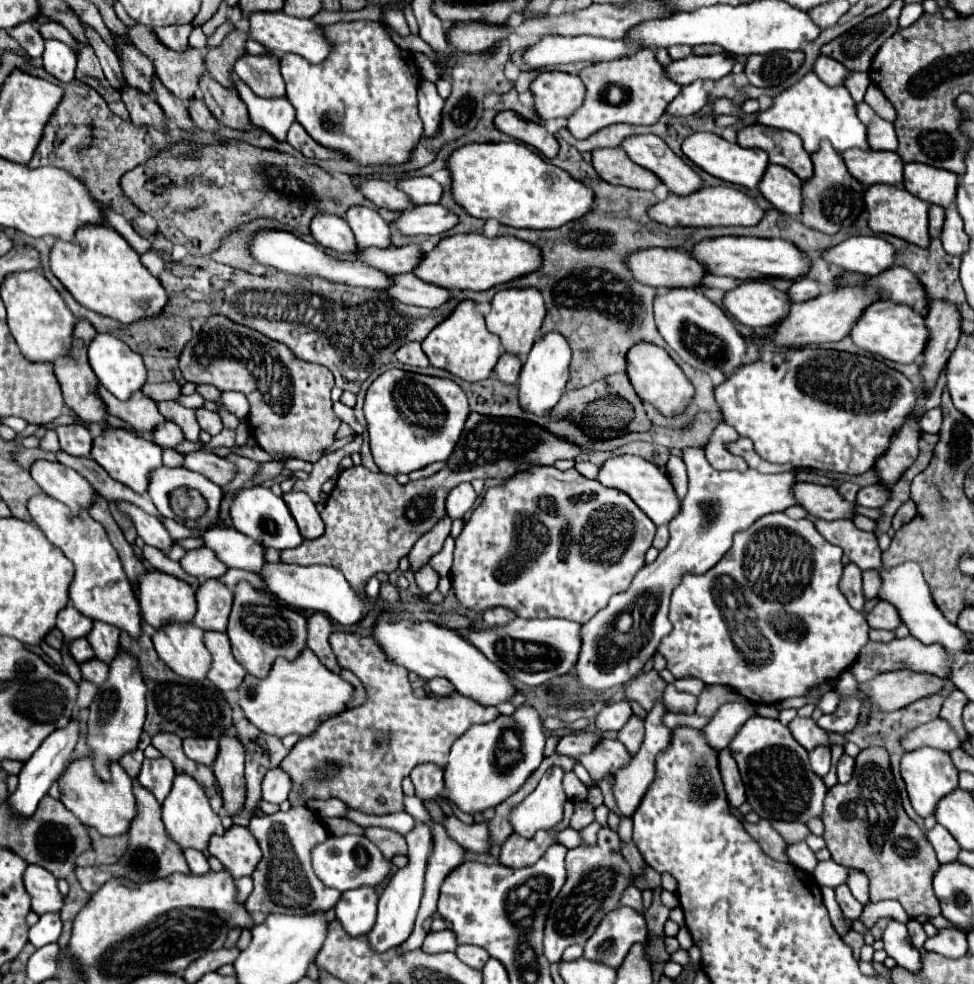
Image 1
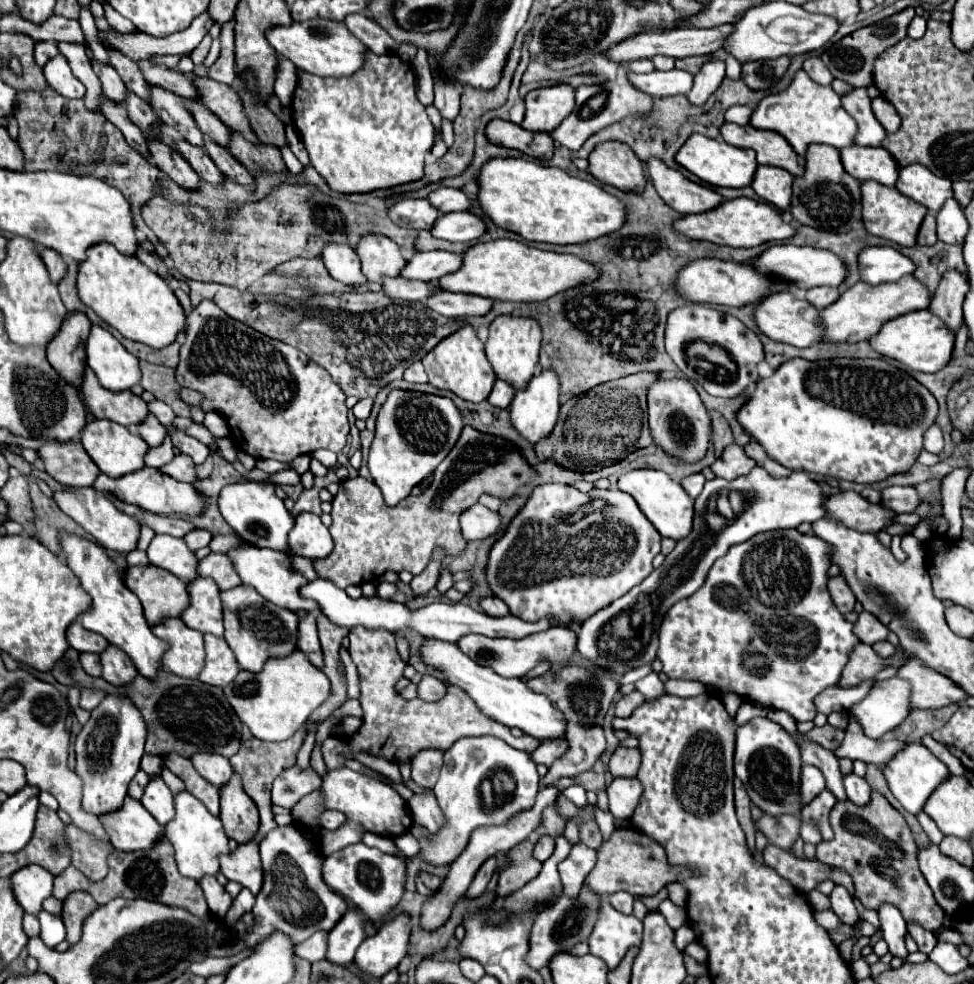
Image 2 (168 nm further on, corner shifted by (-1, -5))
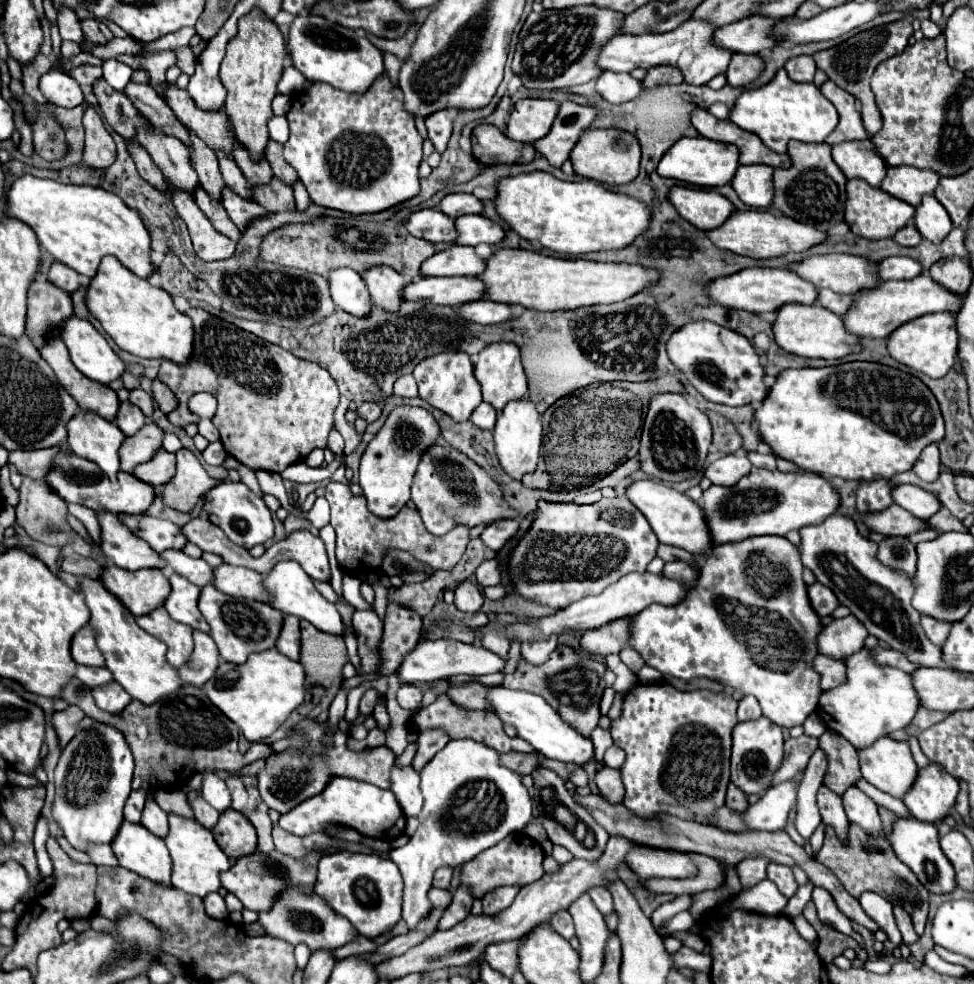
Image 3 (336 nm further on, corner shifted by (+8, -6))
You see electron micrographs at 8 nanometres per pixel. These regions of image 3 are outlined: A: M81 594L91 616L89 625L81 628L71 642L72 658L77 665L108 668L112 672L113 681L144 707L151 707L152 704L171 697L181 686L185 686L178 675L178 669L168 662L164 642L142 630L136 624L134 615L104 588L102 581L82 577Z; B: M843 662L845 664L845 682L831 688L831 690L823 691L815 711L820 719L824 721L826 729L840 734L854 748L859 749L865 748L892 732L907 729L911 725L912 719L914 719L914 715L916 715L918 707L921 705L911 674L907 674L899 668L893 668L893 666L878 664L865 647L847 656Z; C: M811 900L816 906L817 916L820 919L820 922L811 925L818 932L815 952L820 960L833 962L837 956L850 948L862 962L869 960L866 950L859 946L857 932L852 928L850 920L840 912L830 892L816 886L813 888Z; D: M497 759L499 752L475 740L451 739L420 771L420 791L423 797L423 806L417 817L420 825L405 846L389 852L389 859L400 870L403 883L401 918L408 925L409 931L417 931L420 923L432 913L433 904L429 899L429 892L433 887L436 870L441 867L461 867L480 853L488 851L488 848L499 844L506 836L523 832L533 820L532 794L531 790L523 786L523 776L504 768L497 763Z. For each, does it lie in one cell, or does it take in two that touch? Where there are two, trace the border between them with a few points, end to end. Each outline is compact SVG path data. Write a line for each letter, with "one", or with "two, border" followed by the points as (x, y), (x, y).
A: two, border (89, 624), (95, 633), (95, 642), (103, 656), (105, 666)
B: one
C: two, border (820, 923), (838, 931), (855, 938)
D: one

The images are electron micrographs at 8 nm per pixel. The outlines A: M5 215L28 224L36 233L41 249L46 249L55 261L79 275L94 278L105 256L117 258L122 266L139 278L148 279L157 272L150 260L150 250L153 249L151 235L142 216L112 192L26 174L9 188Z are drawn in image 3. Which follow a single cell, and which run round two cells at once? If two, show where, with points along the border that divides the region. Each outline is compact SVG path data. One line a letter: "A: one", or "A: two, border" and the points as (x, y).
A: one

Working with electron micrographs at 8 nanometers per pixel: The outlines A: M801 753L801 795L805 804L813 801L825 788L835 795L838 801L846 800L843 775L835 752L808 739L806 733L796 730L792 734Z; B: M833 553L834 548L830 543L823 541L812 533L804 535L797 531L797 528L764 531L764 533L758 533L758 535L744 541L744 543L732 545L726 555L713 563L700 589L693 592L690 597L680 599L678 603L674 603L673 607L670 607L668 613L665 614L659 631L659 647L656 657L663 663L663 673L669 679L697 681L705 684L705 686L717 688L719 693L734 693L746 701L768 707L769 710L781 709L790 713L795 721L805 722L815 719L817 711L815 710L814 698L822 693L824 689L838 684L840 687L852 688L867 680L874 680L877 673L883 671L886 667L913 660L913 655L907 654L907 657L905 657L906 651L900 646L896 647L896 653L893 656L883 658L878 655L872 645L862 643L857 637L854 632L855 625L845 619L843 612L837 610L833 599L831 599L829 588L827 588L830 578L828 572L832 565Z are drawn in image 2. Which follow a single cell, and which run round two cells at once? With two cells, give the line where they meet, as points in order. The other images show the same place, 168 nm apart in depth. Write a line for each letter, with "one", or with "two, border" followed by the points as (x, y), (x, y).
A: two, border (802, 764), (808, 763), (816, 766), (824, 777), (826, 787)
B: two, border (861, 642), (848, 655), (848, 660), (842, 668), (838, 683)

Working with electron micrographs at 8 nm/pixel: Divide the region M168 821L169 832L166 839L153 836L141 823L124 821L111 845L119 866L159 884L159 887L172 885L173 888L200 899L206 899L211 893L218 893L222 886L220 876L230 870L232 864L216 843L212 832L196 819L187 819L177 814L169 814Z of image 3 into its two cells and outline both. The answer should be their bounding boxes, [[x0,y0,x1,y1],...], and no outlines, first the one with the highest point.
[[165,814,230,899],[111,821,173,887]]

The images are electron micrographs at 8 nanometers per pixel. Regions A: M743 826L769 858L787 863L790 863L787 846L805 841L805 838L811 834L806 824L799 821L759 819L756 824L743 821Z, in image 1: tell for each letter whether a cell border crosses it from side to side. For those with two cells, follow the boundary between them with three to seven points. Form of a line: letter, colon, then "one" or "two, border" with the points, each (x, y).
A: two, border (771, 821), (770, 825), (788, 844)

